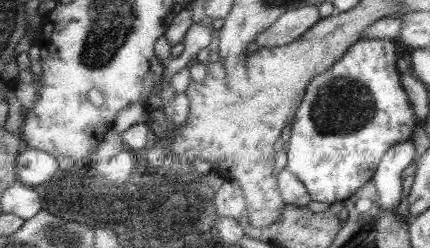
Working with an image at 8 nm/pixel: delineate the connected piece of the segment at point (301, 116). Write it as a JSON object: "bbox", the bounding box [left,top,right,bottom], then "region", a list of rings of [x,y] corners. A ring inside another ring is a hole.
{"bbox":[284,40,413,204],"region":[[[359,40],[353,43],[321,75],[306,87],[291,124],[289,140],[284,148],[285,168],[301,181],[310,200],[331,204],[344,201],[362,184],[371,181],[382,155],[393,144],[409,140],[413,133],[413,116],[408,100],[399,85],[395,66],[395,43],[390,40]]]}

